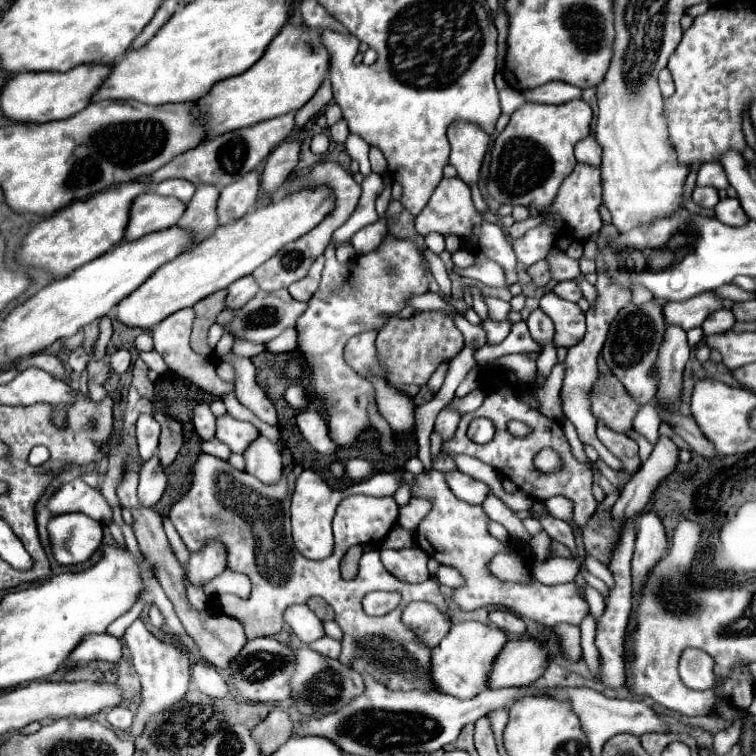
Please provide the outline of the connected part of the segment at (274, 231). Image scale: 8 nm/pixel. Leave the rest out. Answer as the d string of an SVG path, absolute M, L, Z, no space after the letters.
M313 189L293 193L281 199L271 201L265 207L259 207L245 217L219 225L215 233L203 239L197 247L179 255L177 261L171 261L159 271L155 271L141 287L137 287L131 295L115 307L115 319L127 327L139 327L149 331L161 319L173 315L179 309L193 307L197 301L207 295L227 289L233 281L253 273L261 263L271 259L285 243L297 239L301 233L311 231L329 211L333 209L333 197L327 189Z

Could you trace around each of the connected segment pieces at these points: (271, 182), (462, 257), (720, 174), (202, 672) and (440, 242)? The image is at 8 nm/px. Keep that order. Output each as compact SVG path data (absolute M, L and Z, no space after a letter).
M297 137L285 139L273 147L261 175L261 185L267 193L273 193L277 187L281 187L285 179L293 173L299 161L299 149L301 149L301 141Z
M459 249L457 253L453 253L453 263L457 267L471 267L473 265L473 253L465 251L465 249Z
M717 161L703 163L697 173L697 185L711 185L715 189L727 189L729 181L727 181L727 175L725 175L721 163L717 163Z
M197 661L193 665L193 685L209 697L227 697L229 695L229 687L223 681L223 677L213 667L209 667L209 663L205 663L205 661Z
M427 233L425 235L425 245L433 251L433 253L441 253L445 249L445 239L441 233Z

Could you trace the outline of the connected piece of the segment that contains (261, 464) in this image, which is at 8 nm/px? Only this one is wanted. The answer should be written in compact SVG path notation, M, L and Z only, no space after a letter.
M259 437L249 451L245 451L247 467L245 471L253 477L257 477L265 485L275 485L281 479L281 455L269 439Z

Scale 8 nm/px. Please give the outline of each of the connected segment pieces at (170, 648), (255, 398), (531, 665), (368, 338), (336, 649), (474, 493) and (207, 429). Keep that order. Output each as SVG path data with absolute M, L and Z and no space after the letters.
M137 619L125 631L125 641L127 641L127 647L133 655L135 671L141 677L141 703L137 707L137 713L131 729L129 729L129 739L137 741L137 737L143 733L143 727L145 727L149 717L163 713L165 709L169 709L171 705L175 705L179 699L185 697L185 693L189 691L189 681L191 681L191 663L189 663L189 655L185 651L177 649L171 643L159 641L155 635L151 635L145 629L141 619Z
M227 353L219 357L221 363L231 363L235 369L235 397L241 405L253 411L261 421L269 425L277 425L277 413L273 403L267 399L265 391L255 383L255 367L249 359Z
M533 639L507 641L493 659L489 689L525 687L535 683L547 667L547 651Z
M365 331L351 337L345 345L345 359L359 375L365 375L365 371L371 369L375 375L381 377L381 369L375 357L375 337L375 331Z
M321 637L321 639L313 641L309 647L325 657L331 657L331 659L339 659L339 655L341 655L341 643L331 637Z
M458 470L447 472L445 479L447 479L451 491L453 491L459 499L463 499L463 501L467 501L467 503L473 503L473 505L483 503L485 495L489 493L489 487L487 487L485 483L481 483L481 481L477 481L477 479L473 479L473 477Z
M199 403L193 411L193 425L195 425L195 431L201 435L201 439L205 439L205 441L215 439L215 423L217 423L217 419L211 413L209 405Z

